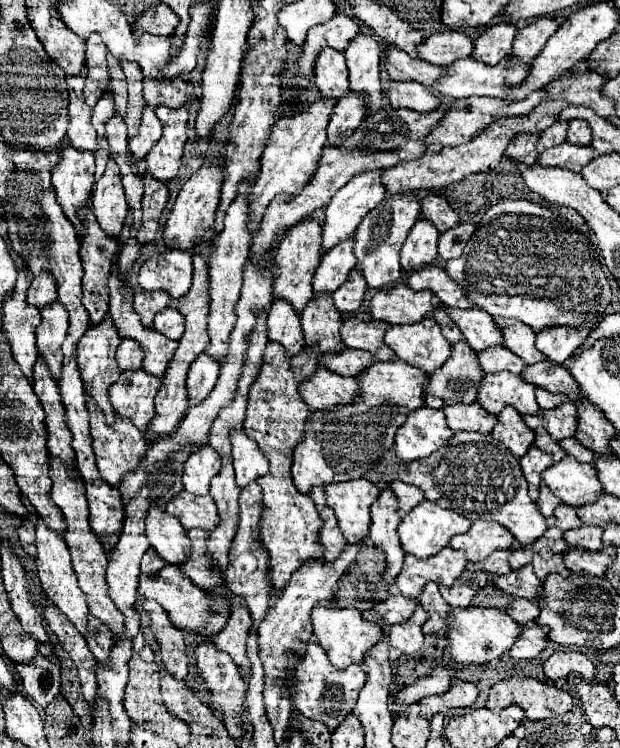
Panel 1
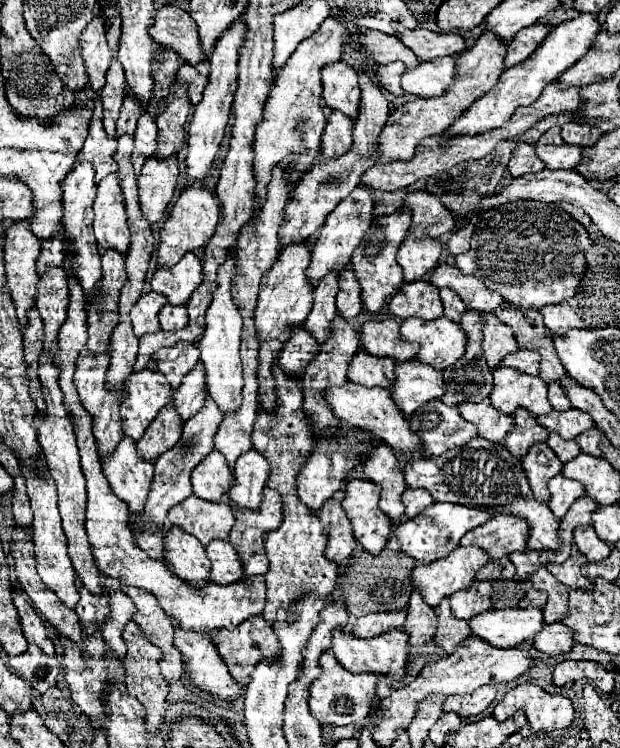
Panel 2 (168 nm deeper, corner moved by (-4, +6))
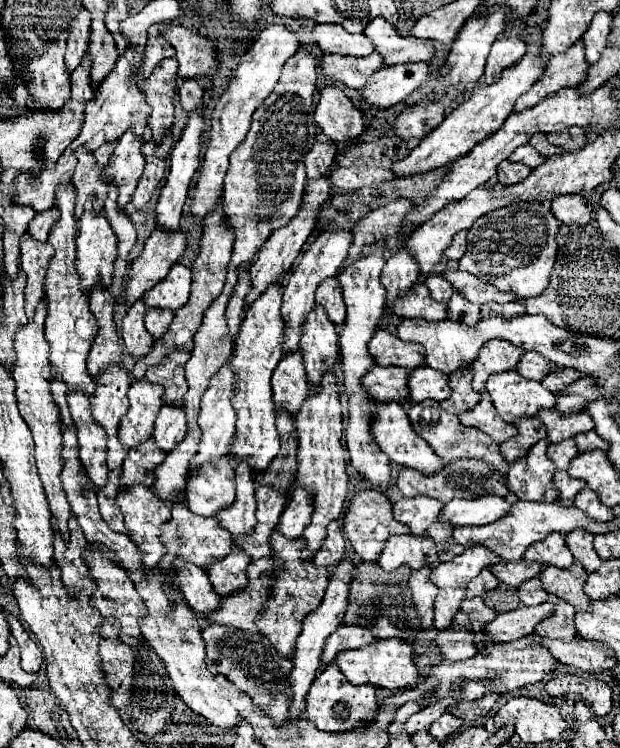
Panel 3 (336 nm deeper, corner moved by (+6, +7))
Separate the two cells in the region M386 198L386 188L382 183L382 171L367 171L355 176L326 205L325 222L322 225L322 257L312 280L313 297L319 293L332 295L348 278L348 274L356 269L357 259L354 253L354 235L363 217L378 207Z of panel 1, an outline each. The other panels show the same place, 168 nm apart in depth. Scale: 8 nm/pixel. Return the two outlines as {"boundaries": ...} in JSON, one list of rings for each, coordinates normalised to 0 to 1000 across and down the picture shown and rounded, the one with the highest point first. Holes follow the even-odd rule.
{"boundaries":[[[[616,229],[584,230],[547,253],[531,269],[531,274],[526,274],[524,297],[519,301],[519,338],[531,337],[553,321],[571,320],[576,303],[582,299],[585,290],[610,277],[619,265],[623,265],[623,251],[616,245]]],[[[571,320],[553,321],[535,334],[523,338],[503,374],[505,397],[515,392],[535,394],[574,360],[576,346],[571,338]]]]}

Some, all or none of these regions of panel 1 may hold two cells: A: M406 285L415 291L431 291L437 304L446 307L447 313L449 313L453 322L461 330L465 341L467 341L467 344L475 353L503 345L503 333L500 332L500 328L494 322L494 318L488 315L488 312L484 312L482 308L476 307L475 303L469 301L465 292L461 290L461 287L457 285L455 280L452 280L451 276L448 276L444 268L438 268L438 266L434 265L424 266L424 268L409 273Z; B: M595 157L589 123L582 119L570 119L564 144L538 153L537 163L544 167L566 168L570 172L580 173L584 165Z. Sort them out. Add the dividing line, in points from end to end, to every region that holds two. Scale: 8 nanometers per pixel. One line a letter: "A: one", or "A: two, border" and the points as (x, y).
A: two, border (446, 307), (451, 306), (463, 309), (476, 307)
B: two, border (565, 141), (577, 145), (591, 145)

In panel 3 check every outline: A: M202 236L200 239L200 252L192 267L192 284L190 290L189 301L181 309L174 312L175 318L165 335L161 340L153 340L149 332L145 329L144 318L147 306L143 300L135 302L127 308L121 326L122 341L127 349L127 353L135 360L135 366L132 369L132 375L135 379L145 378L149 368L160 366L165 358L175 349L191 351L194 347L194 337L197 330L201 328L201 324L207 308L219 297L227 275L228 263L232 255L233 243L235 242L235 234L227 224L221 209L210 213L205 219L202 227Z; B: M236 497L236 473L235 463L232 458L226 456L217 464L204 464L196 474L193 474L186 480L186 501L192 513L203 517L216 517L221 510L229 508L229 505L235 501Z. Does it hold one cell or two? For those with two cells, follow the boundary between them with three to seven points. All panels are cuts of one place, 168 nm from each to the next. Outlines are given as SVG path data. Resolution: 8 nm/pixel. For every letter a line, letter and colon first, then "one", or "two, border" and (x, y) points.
A: two, border (155, 340), (151, 350), (135, 361)
B: one

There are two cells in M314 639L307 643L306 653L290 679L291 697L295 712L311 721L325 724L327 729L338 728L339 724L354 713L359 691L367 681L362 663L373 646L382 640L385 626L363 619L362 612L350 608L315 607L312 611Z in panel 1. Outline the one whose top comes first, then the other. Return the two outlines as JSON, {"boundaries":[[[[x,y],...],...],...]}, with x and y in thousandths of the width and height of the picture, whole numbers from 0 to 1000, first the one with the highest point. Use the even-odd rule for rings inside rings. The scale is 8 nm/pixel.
{"boundaries":[[[[540,807],[534,811],[508,811],[502,826],[505,856],[519,864],[534,888],[547,896],[560,894],[566,888],[585,886],[597,868],[608,862],[623,846],[621,837],[587,829],[584,818],[573,814],[569,809],[556,814],[542,811]]],[[[503,856],[495,860],[494,873],[471,897],[466,924],[474,937],[476,952],[502,964],[524,968],[527,975],[542,975],[563,955],[571,953],[579,924],[585,921],[590,910],[592,904],[584,886],[566,888],[553,896],[539,893],[519,864]]]]}

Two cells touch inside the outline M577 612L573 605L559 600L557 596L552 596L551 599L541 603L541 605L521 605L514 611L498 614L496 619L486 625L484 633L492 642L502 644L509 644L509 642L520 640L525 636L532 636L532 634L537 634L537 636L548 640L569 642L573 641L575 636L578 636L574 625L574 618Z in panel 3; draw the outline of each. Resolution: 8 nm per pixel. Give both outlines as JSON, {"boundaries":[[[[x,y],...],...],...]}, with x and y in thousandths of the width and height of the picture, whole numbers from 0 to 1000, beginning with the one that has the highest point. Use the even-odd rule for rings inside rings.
{"boundaries":[[[[890,797],[889,805],[895,810],[894,822],[865,836],[861,848],[884,856],[924,857],[924,853],[932,850],[926,836],[927,821],[932,817],[924,809],[902,802],[898,797]]],[[[885,801],[873,809],[839,810],[829,817],[808,820],[782,838],[782,849],[797,860],[819,860],[858,850],[865,836],[884,829],[895,818],[895,810]]]]}

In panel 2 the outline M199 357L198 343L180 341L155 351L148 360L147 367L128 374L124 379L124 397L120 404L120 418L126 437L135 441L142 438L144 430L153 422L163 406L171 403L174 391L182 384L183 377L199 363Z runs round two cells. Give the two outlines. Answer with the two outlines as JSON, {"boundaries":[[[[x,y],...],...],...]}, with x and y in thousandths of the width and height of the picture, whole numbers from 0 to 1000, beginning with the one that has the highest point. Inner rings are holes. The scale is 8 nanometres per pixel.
{"boundaries":[[[[290,456],[250,469],[235,492],[263,500],[282,523],[294,513],[295,504],[321,485],[321,477],[319,459]]],[[[235,491],[227,496],[211,496],[211,500],[206,500],[200,507],[198,521],[200,531],[194,540],[194,559],[200,582],[218,590],[226,588],[232,575],[247,564],[263,543],[276,539],[281,523],[263,500]]]]}

